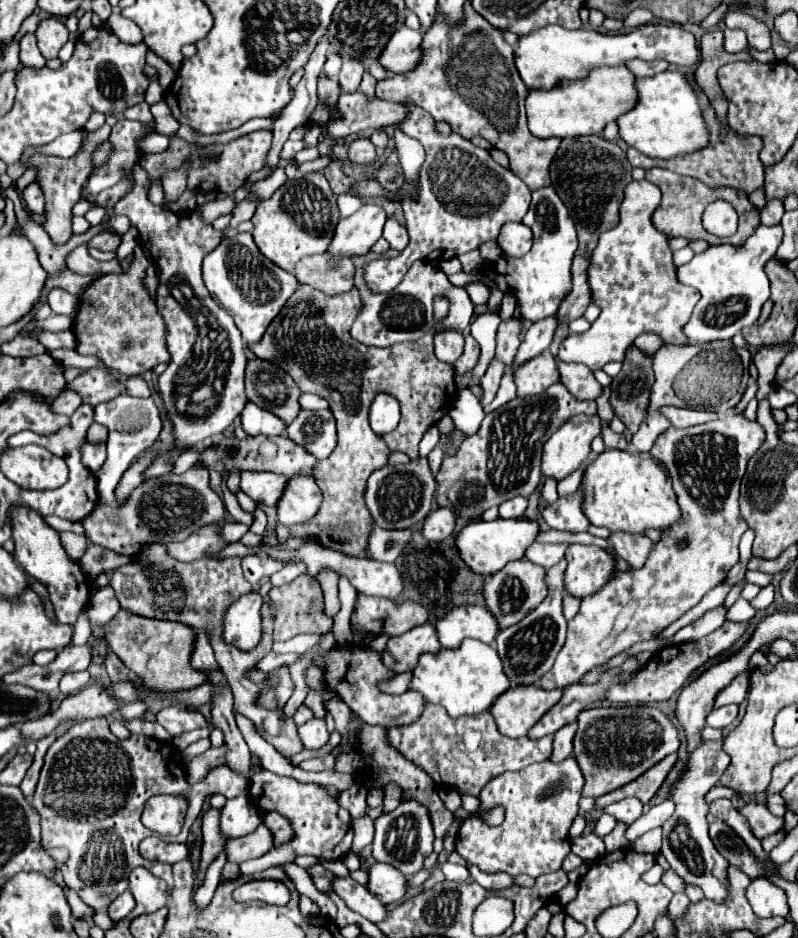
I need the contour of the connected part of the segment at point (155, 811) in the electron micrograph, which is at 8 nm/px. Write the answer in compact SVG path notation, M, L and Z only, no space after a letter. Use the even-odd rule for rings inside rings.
M155 795L145 803L143 825L157 835L176 836L182 829L187 807L183 795Z

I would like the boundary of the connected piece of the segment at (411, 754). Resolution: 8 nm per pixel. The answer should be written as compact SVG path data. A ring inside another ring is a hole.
M425 705L419 721L401 729L387 729L389 743L397 747L409 761L421 765L435 783L445 783L477 795L493 777L505 771L519 771L533 763L545 761L553 753L553 735L543 739L509 739L497 731L491 713L479 713L477 717L453 719L441 705Z

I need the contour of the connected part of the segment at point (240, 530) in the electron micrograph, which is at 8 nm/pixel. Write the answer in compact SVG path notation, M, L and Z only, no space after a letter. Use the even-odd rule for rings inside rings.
M225 521L225 523L217 523L219 525L219 535L231 543L231 541L239 541L245 533L247 533L247 525L243 523L235 523L235 521Z

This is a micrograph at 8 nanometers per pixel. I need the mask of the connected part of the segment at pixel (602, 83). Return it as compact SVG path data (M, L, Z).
M625 65L597 67L585 79L561 81L553 89L529 89L525 108L529 131L541 139L549 137L581 137L589 133L601 133L605 123L615 121L621 113L629 111L635 101L633 89L635 77Z

